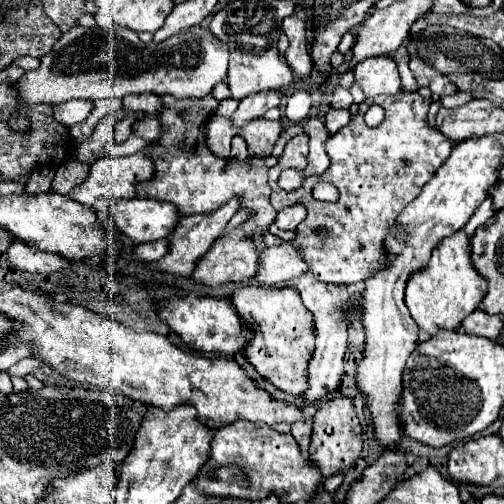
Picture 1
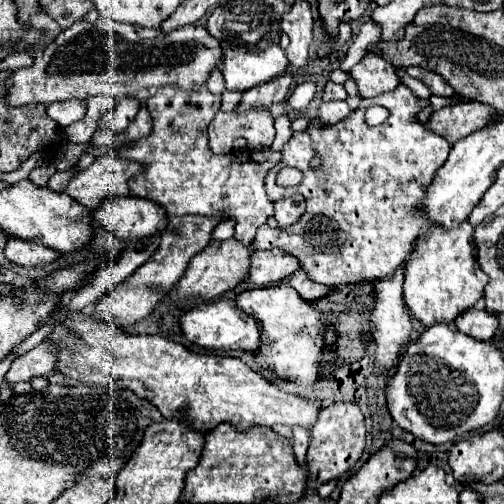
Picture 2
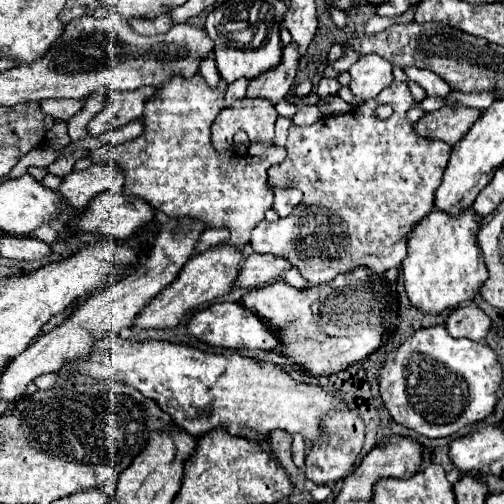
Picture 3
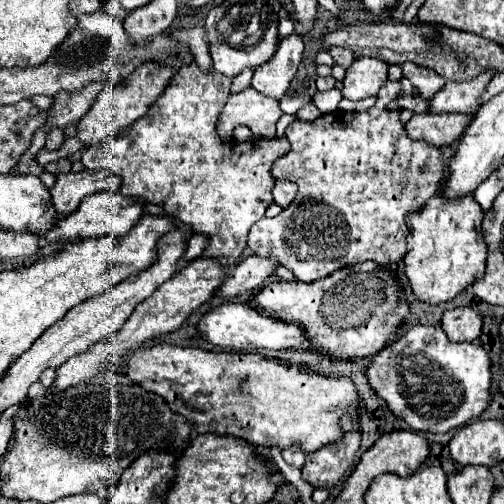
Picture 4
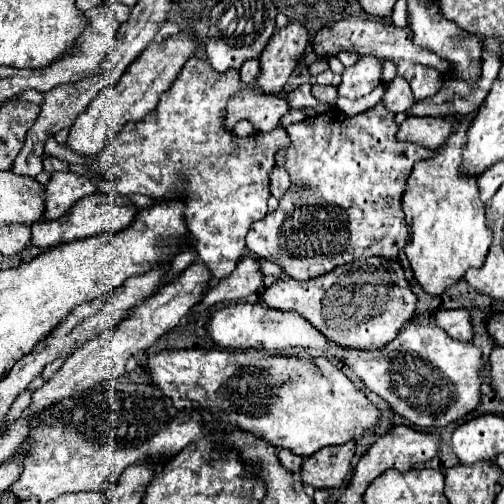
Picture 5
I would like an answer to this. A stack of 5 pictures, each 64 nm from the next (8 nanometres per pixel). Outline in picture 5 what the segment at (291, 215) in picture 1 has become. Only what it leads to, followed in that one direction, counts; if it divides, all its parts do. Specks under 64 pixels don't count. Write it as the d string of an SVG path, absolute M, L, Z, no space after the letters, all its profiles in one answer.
M274 166L270 186L272 186L272 196L274 196L274 198L284 196L284 192L286 192L286 190L292 186L292 184L290 184L290 178L288 178L288 174L286 174L286 170L284 170L284 168Z

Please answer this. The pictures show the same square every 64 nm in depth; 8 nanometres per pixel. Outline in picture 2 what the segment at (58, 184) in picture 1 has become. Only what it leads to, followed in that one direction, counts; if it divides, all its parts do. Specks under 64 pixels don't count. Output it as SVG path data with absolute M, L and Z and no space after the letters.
M72 166L72 168L68 168L68 170L64 170L64 172L56 172L52 178L50 178L50 188L52 190L56 190L56 192L62 192L66 186L68 186L68 180L78 172L80 168L78 166Z

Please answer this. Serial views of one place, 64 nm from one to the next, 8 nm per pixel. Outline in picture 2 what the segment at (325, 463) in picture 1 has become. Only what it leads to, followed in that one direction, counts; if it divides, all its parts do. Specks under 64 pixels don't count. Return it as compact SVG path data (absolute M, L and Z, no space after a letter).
M334 402L318 412L318 420L310 430L312 440L306 454L306 466L312 480L324 484L328 480L338 480L346 474L362 456L364 440L366 440L366 426L360 408L352 402Z

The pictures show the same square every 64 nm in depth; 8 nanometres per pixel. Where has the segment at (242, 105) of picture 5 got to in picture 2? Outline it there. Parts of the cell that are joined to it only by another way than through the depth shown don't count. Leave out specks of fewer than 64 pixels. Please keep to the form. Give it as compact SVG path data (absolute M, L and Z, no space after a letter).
M254 108L244 114L238 112L218 112L208 126L210 148L216 154L232 152L232 142L236 138L246 138L250 150L270 148L276 136L274 118L268 108Z

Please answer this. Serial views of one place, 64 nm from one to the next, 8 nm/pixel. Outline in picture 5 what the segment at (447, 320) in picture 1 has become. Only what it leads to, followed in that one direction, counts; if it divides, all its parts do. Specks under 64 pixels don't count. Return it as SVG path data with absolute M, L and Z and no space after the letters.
M474 114L454 116L456 124L442 148L430 160L416 162L408 180L408 192L402 198L404 220L410 230L410 240L404 248L414 280L430 296L442 296L452 284L464 278L468 268L482 268L484 256L492 244L492 232L486 226L486 206L478 198L478 178L462 174L462 150L466 130Z

